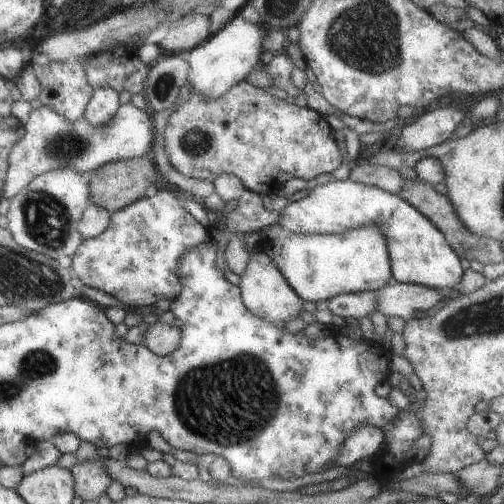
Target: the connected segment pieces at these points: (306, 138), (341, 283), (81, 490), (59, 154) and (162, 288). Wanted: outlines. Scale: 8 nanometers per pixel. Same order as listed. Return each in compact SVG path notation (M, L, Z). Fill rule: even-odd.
M244 79L231 89L228 89L224 94L221 94L218 98L205 99L198 93L190 93L188 98L170 114L168 122L166 122L166 128L164 128L164 152L170 164L180 174L192 177L193 179L213 182L215 193L223 198L222 209L224 209L228 208L229 202L232 202L232 200L237 201L240 195L246 192L246 190L268 196L269 194L276 194L291 178L303 178L307 181L312 178L322 180L328 178L336 169L339 169L343 162L342 156L340 155L340 147L338 146L336 133L330 126L330 123L328 123L326 117L325 114L321 114L310 107L298 107L291 99L288 99L285 95L276 93L273 89L256 87Z
M379 226L345 233L283 233L268 243L267 255L302 300L326 302L336 295L376 291L392 282L385 236Z
M104 458L93 461L78 461L71 470L76 496L82 500L95 500L107 494L112 484L107 470L103 467Z
M132 103L120 105L104 126L93 127L85 116L76 122L68 122L46 105L38 110L33 109L23 125L25 133L10 151L3 182L2 196L8 200L42 173L62 167L72 167L79 173L93 172L99 166L115 160L149 154L153 145L153 120L147 111Z
M160 190L154 196L144 196L116 211L111 216L110 224L98 236L84 239L71 256L70 270L82 284L114 296L130 309L154 307L159 300L174 300L180 294L182 283L177 275L178 259L187 250L206 242L209 238L210 229L192 217L170 190Z

